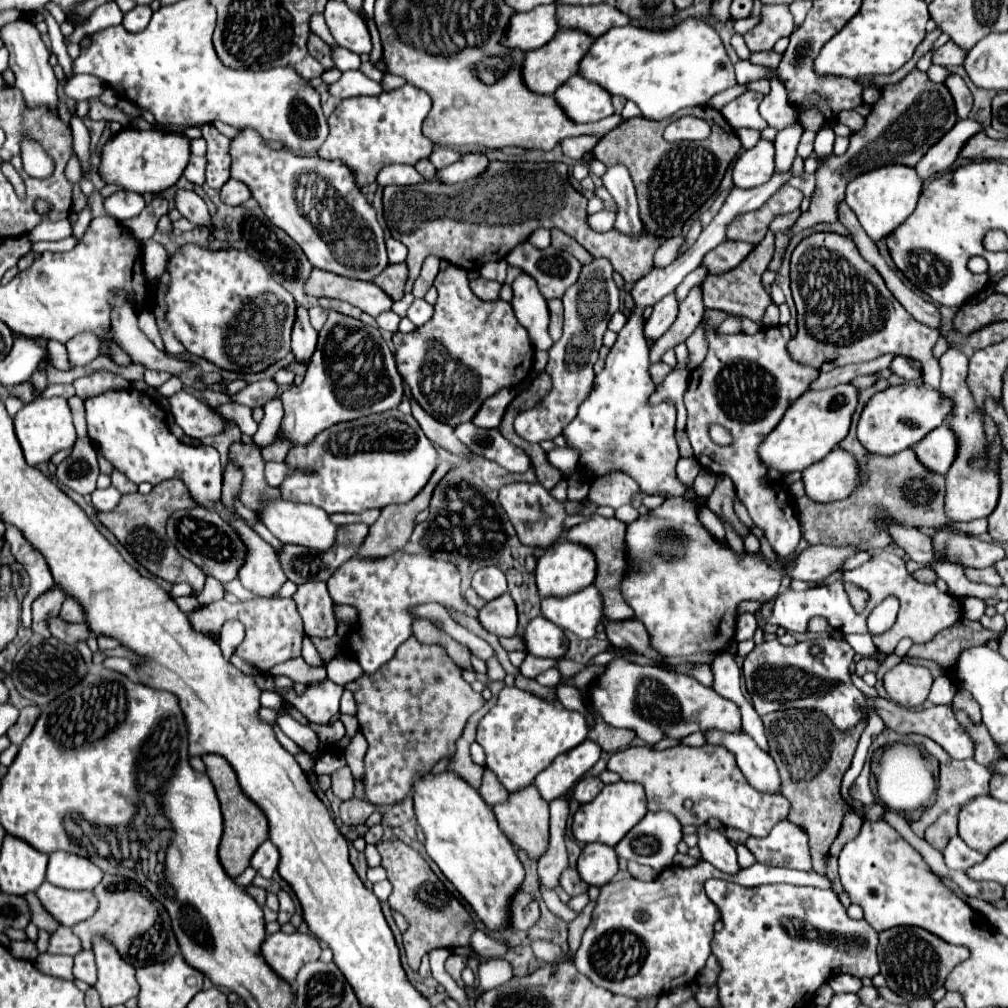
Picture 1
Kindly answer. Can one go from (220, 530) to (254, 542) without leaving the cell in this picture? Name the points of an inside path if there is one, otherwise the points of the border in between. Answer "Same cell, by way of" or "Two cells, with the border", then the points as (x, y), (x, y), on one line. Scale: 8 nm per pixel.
Two cells, with the border (221, 515), (221, 518), (226, 520), (240, 534), (245, 546), (248, 548), (245, 565), (241, 568), (240, 573), (238, 573), (238, 578)

